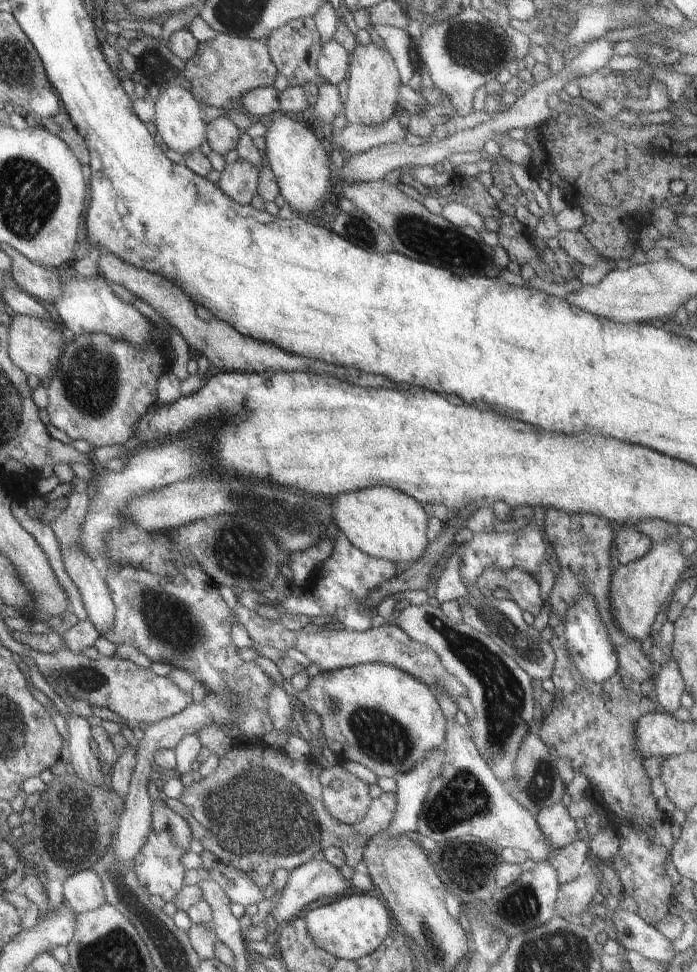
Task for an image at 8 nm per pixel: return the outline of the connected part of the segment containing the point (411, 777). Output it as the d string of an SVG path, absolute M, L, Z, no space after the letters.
M445 744L423 759L412 771L396 778L397 804L393 812L393 820L390 820L386 826L386 833L392 837L416 834L419 813L430 782L439 774L444 762Z

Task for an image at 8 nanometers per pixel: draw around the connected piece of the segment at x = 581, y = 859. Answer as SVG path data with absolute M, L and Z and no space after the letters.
M575 839L569 846L556 848L546 860L556 871L559 885L572 883L589 855L589 840Z

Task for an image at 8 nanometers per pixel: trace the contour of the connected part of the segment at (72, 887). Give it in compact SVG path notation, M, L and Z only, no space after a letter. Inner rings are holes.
M94 870L78 872L63 885L63 901L78 912L99 907L103 895L103 883Z

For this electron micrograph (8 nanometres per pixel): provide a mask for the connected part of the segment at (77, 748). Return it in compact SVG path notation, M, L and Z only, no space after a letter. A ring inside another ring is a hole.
M69 713L66 716L66 724L70 760L75 775L82 780L82 783L86 782L94 787L108 787L108 781L102 775L97 756L89 744L91 727L87 718Z

